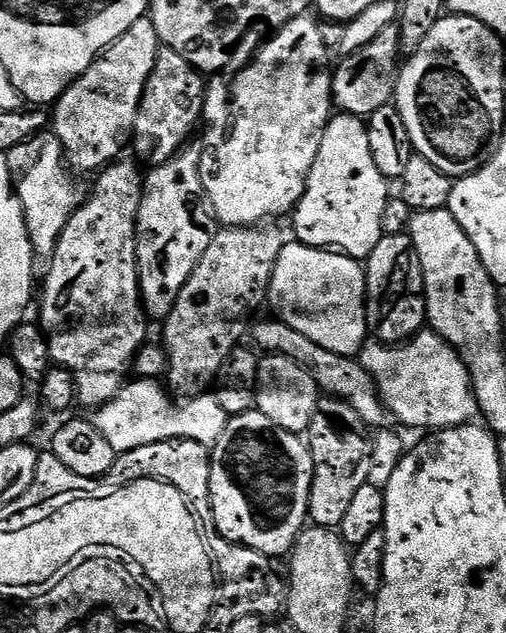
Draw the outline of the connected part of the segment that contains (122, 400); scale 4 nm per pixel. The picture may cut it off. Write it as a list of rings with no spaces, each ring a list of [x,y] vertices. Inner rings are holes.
[[[155,380],[128,381],[116,398],[94,411],[93,421],[97,432],[101,432],[101,436],[113,444],[116,455],[174,438],[197,441],[207,447],[215,446],[217,440],[221,440],[221,432],[225,432],[229,416],[225,408],[217,404],[214,393],[200,394],[197,398],[180,401],[180,406],[175,406],[176,399],[159,384]]]

